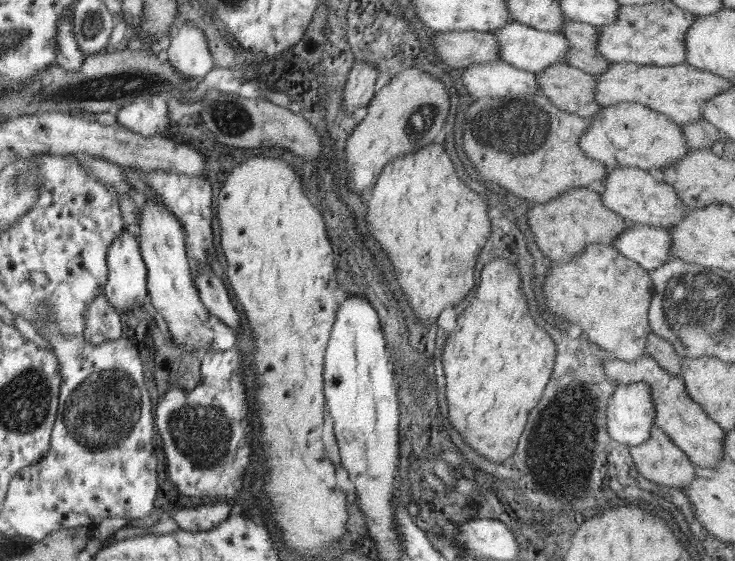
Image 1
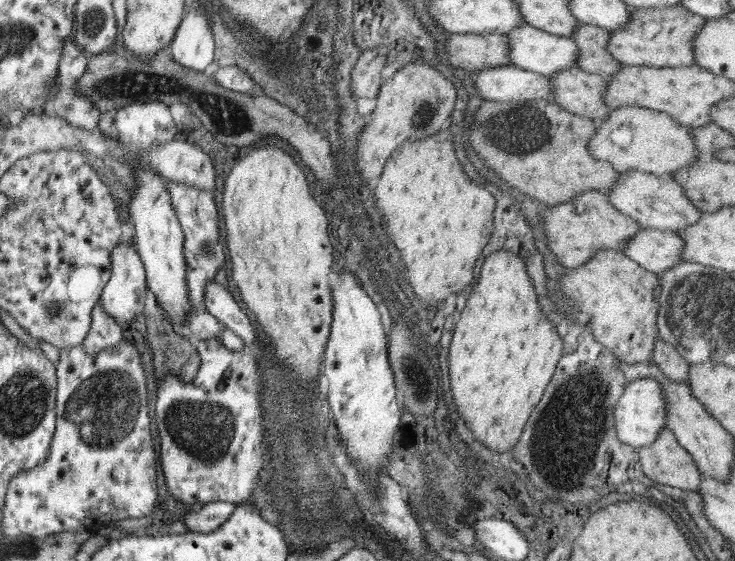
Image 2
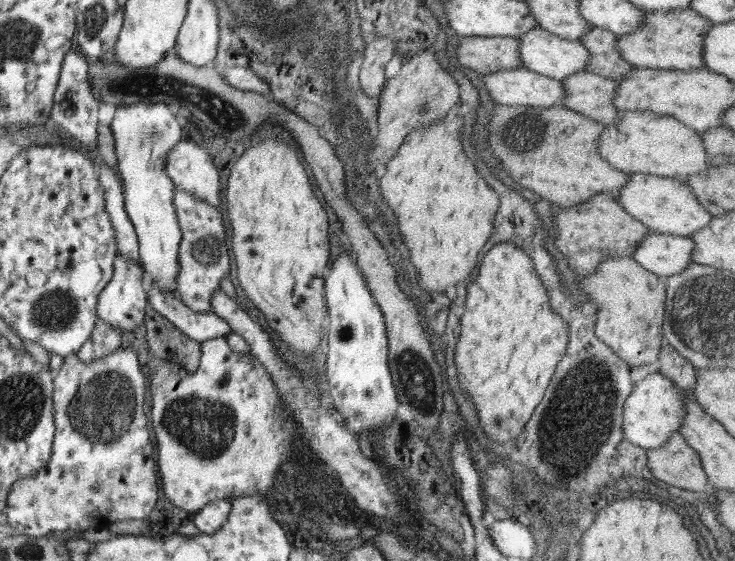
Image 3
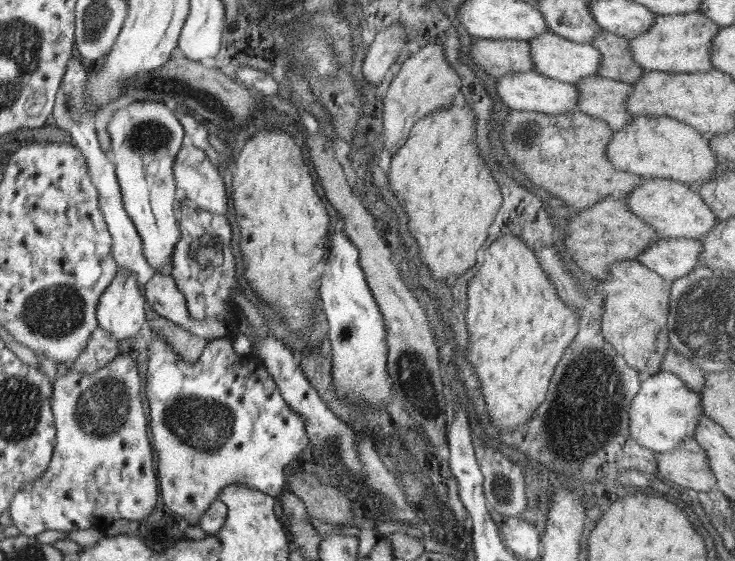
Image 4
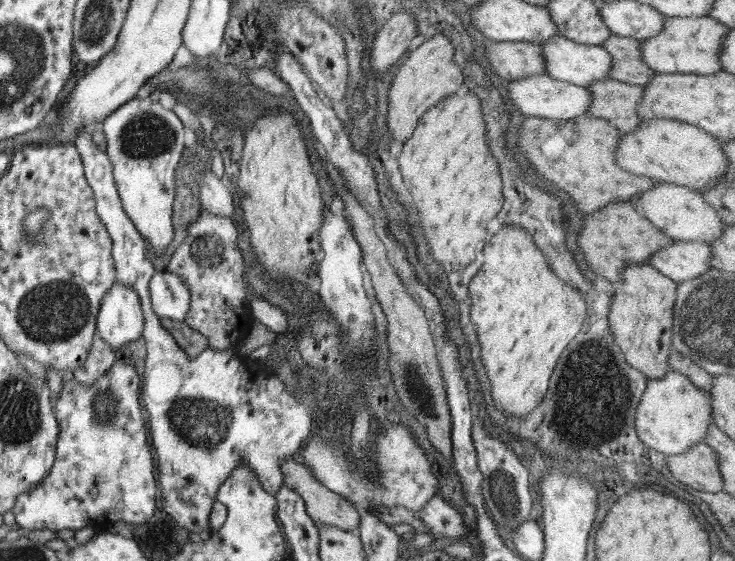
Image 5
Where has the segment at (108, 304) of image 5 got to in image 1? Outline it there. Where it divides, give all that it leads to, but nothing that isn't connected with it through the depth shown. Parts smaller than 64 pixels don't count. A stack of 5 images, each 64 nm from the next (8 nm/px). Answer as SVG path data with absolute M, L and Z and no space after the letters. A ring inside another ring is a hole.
M122 231L112 242L107 251L107 266L110 277L107 279L104 294L111 300L112 306L120 312L127 312L136 306L143 305L146 299L146 268L142 262L143 252L140 250L138 238L134 238L130 231Z

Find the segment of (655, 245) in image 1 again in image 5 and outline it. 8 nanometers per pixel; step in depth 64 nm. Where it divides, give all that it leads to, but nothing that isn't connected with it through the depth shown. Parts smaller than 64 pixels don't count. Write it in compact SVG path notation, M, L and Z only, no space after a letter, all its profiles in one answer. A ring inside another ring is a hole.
M674 240L652 254L647 264L680 284L708 273L712 269L712 252L709 243Z

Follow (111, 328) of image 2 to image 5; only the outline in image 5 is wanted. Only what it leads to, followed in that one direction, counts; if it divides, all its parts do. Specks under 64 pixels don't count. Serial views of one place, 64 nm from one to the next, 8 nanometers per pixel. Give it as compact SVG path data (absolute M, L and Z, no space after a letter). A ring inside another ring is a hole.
M98 331L94 337L94 344L91 346L90 356L84 364L74 370L74 379L80 386L91 386L116 362L116 351L107 343L100 339Z

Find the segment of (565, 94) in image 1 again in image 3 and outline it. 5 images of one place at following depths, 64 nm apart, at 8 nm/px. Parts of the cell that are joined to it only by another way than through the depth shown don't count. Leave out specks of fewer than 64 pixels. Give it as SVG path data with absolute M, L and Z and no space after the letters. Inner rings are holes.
M588 70L571 74L561 82L567 90L564 108L588 115L606 126L619 121L621 111L613 101L619 82Z

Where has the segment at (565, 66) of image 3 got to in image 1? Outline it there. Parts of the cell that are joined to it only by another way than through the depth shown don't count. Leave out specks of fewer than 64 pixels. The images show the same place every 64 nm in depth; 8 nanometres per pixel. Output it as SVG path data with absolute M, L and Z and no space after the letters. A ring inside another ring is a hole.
M512 20L492 34L498 39L501 50L500 61L506 62L531 73L542 72L556 63L564 63L564 55L569 51L570 41L562 34L536 30L536 27L526 26Z

